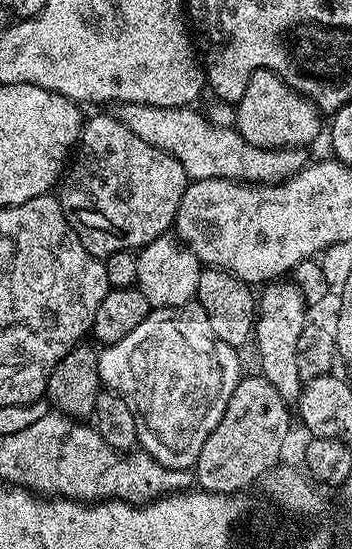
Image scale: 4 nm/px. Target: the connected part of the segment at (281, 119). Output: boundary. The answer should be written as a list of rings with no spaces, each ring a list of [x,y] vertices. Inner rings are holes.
[[[257,70],[253,73],[247,80],[247,88],[243,88],[243,96],[235,104],[235,129],[243,136],[243,140],[247,140],[247,144],[255,144],[264,150],[308,147],[308,142],[315,141],[320,134],[322,137],[321,118],[323,114],[317,105],[292,90],[278,74],[272,74],[270,70]]]

